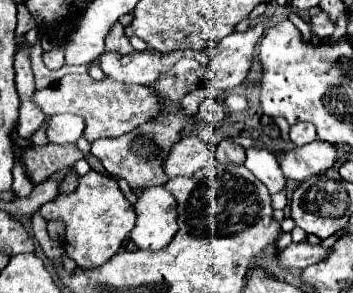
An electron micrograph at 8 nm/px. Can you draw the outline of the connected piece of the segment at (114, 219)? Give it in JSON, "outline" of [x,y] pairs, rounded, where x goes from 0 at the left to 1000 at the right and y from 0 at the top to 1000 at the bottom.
{"outline":[[[255,580],[244,601],[227,601],[227,628],[204,662],[159,669],[147,689],[113,710],[113,730],[130,751],[170,744],[187,758],[181,853],[187,867],[232,915],[261,915],[306,894],[363,812],[380,778],[380,703],[340,655],[334,621],[312,594]]]}

